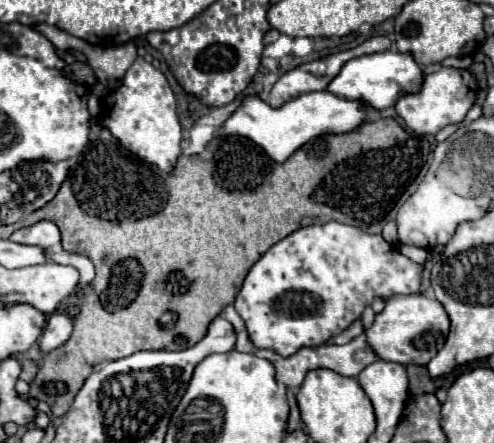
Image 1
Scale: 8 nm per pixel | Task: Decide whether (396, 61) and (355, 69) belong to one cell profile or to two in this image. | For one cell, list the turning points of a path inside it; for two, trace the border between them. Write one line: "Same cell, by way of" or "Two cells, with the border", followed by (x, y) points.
Same cell, by way of (376, 68)

